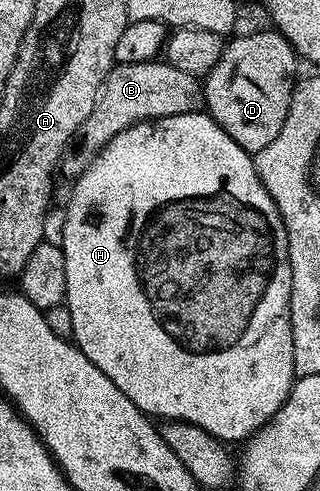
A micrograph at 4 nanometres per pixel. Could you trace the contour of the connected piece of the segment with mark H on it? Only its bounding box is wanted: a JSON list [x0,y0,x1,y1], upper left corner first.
[61,112,297,444]

